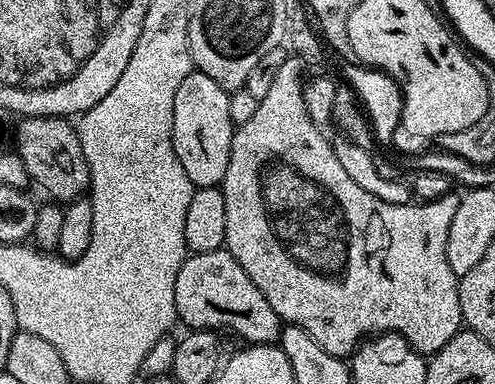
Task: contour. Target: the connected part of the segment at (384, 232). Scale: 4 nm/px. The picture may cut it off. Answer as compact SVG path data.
M286 57L283 68L279 68L275 81L271 83L271 88L267 91L267 96L258 98L251 120L247 120L247 124L236 127L233 131L231 160L225 165L225 181L219 187L227 204L227 232L224 249L228 250L231 256L235 256L239 268L243 268L247 276L251 276L255 288L259 288L259 292L267 296L267 304L275 308L282 323L301 326L309 333L311 340L315 340L315 344L323 348L323 352L331 352L331 356L336 358L348 359L366 336L392 332L403 335L418 354L432 356L439 348L443 348L443 344L447 344L447 340L451 340L463 326L457 291L459 276L451 272L451 264L447 264L447 232L451 228L451 220L455 220L455 208L459 208L459 197L456 193L448 192L433 201L418 201L417 206L409 202L388 203L387 200L381 200L379 196L372 195L359 184L355 184L343 165L339 164L332 141L321 135L322 127L314 123L308 114L307 104L304 103L301 68L303 68L303 62L300 58Z

